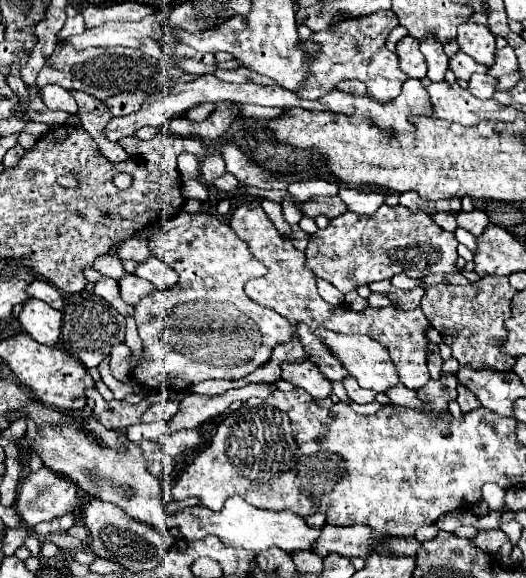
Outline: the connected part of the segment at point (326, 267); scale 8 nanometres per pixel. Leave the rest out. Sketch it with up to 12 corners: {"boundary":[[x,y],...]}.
{"boundary":[[384,203],[316,231],[306,263],[340,293],[456,273],[456,237]]}

